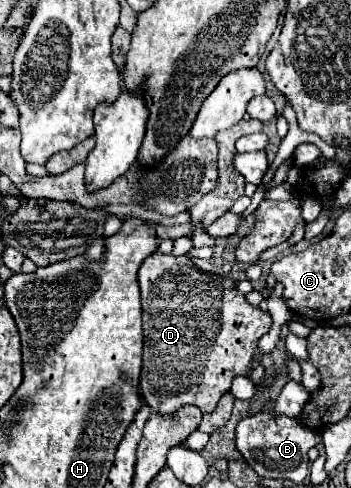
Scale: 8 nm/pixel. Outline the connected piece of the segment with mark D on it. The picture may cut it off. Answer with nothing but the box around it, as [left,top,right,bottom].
[138,253,272,415]

